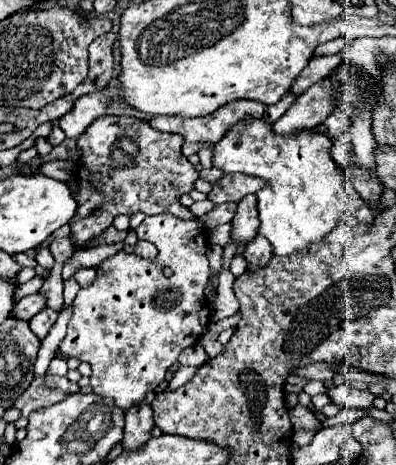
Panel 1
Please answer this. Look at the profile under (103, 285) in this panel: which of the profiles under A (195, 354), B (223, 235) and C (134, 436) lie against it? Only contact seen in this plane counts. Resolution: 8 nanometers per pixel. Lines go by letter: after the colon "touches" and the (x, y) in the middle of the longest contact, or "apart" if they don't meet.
A: touches (186, 348)
B: touches (208, 237)
C: touches (133, 404)

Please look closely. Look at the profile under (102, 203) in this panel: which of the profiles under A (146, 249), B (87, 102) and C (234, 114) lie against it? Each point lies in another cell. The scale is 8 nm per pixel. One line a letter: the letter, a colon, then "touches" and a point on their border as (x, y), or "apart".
A: apart
B: touches (90, 123)
C: touches (165, 131)

